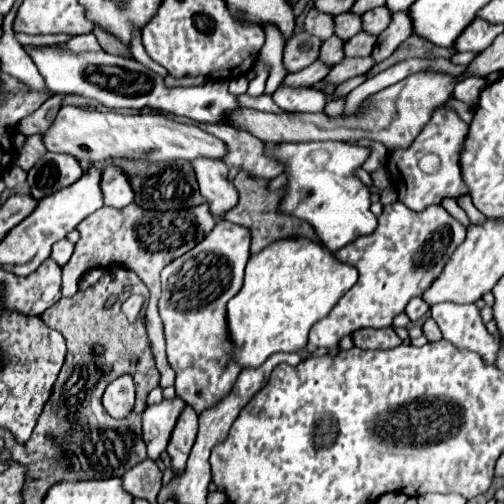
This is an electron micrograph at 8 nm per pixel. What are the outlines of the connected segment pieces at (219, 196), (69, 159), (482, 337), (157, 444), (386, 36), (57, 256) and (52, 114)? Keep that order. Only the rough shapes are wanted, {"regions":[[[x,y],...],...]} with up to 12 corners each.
{"regions":[[[196,158],[200,192],[216,222],[240,198],[228,166]],[[46,152],[28,172],[42,200],[74,184],[82,168],[74,156]],[[436,304],[442,338],[494,366],[500,344],[476,304]],[[162,400],[144,410],[148,458],[166,450],[184,400]],[[396,12],[382,32],[372,56],[376,62],[392,56],[413,34],[410,12]],[[70,240],[54,244],[50,258],[64,266],[74,252]],[[64,94],[52,96],[18,124],[18,132],[42,134],[50,128]]]}

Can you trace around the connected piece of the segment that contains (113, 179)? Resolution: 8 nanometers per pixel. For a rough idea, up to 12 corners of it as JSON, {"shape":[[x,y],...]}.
{"shape":[[118,166],[104,170],[104,204],[124,208],[134,200],[128,174]]}

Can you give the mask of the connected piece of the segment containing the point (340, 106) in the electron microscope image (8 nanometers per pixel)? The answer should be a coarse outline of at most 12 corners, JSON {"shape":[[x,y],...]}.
{"shape":[[346,97],[327,102],[324,113],[331,117],[343,114]]}

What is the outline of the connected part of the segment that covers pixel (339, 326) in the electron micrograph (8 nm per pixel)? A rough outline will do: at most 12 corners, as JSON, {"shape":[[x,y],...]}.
{"shape":[[384,206],[336,252],[358,282],[306,352],[392,326],[464,238],[442,206]]}

